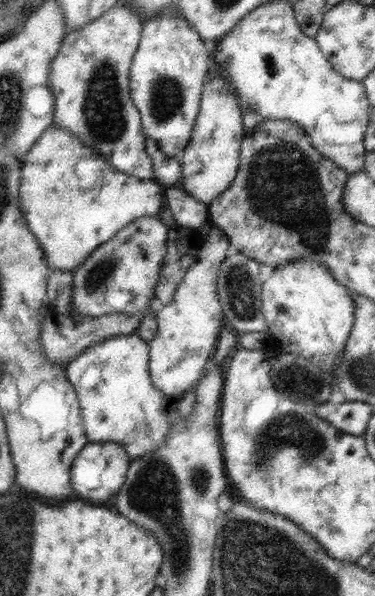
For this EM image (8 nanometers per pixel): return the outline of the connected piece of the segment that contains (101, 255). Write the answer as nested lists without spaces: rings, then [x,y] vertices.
[[[144,216],[123,227],[73,270],[72,317],[133,315],[150,307],[166,254],[169,227],[159,216]]]

